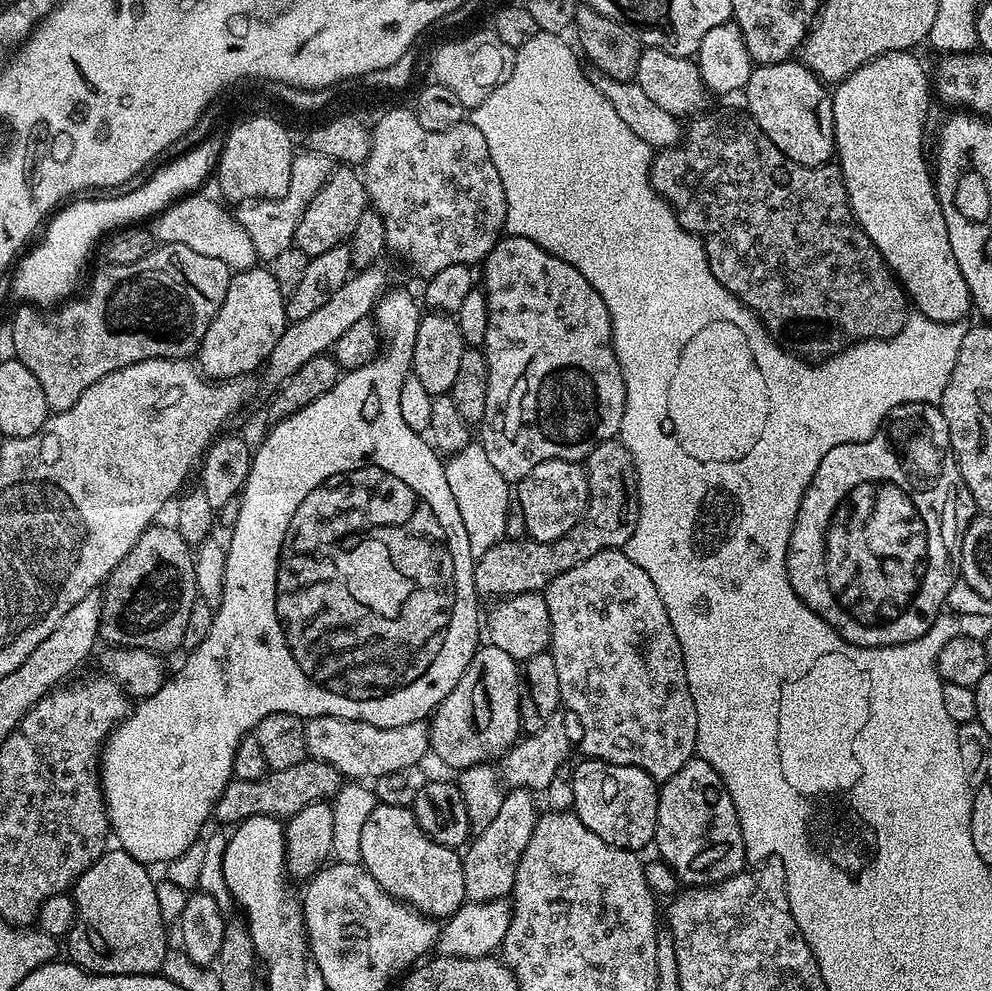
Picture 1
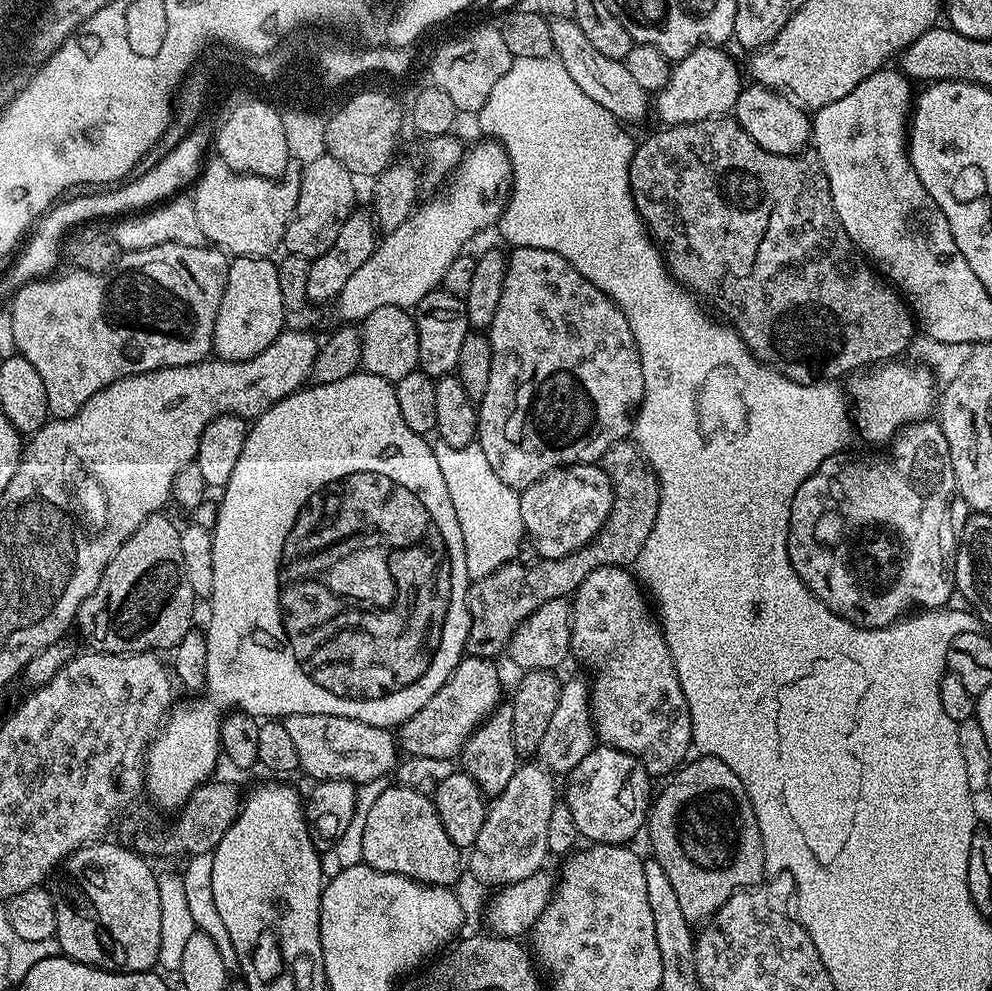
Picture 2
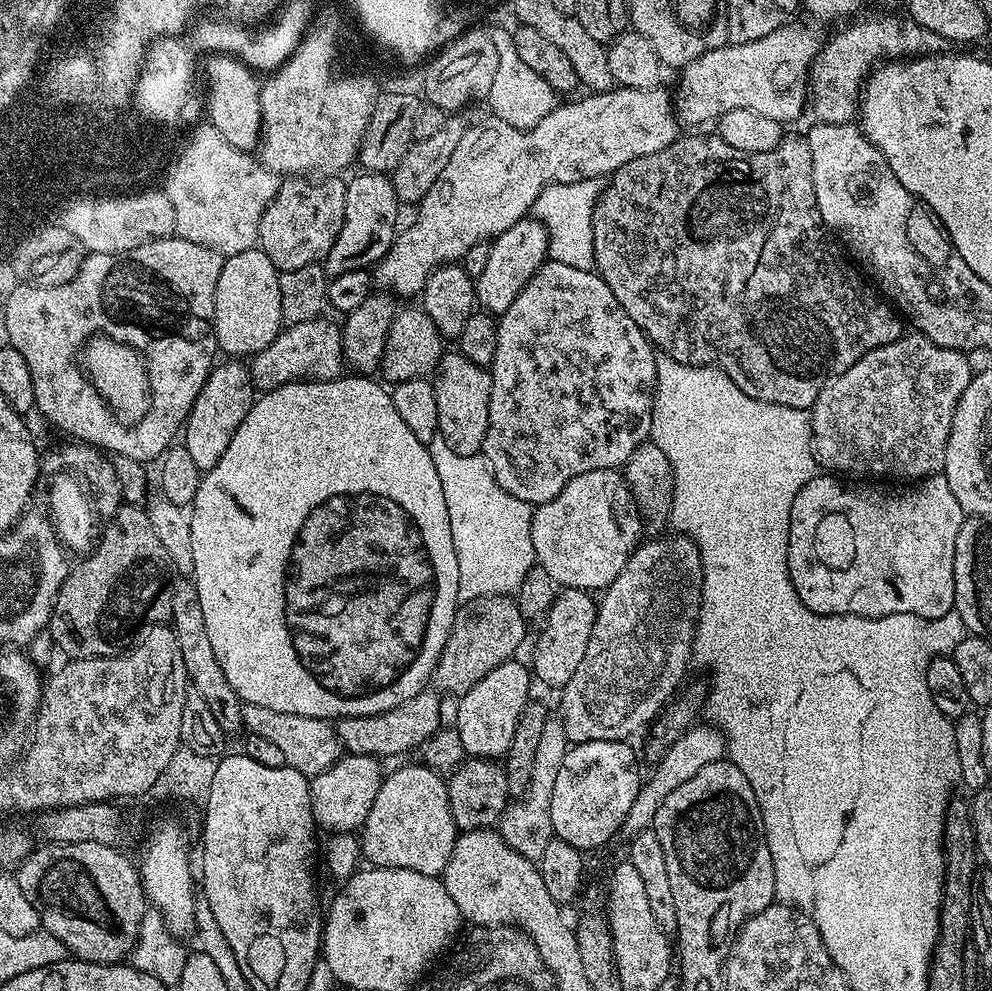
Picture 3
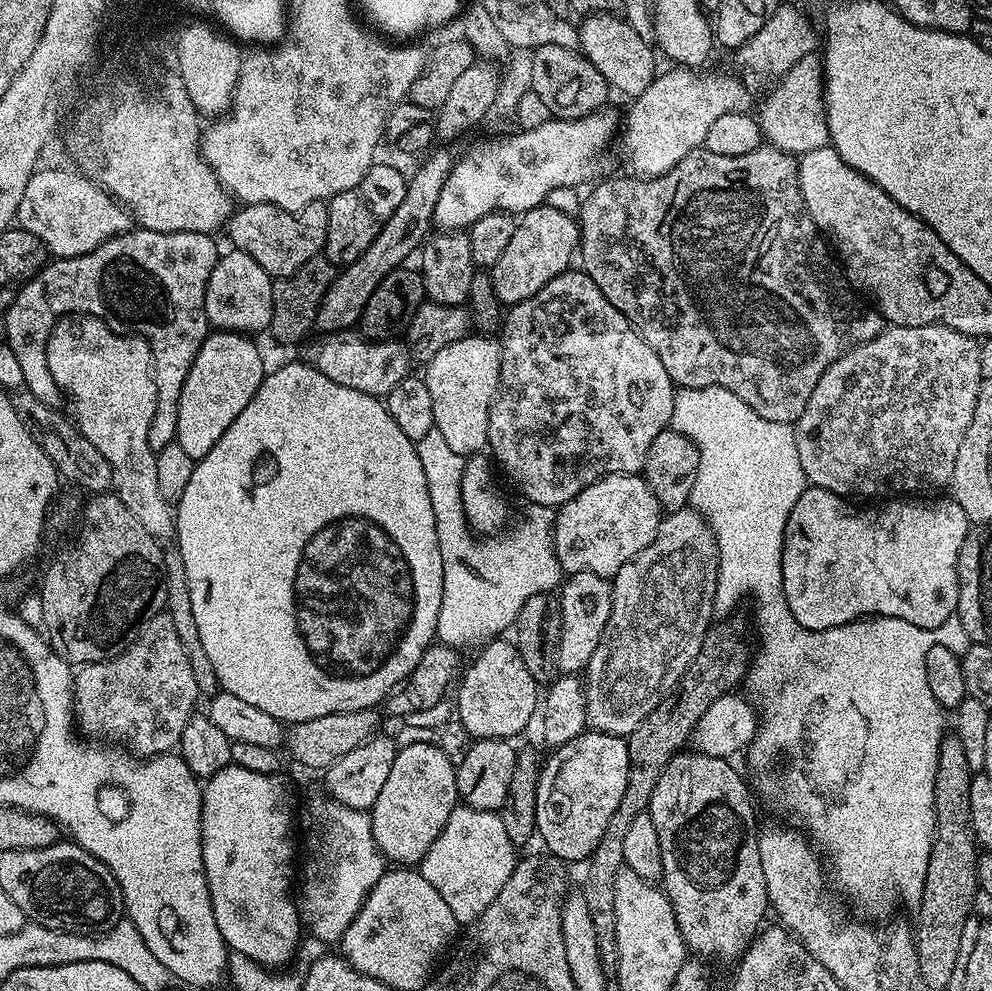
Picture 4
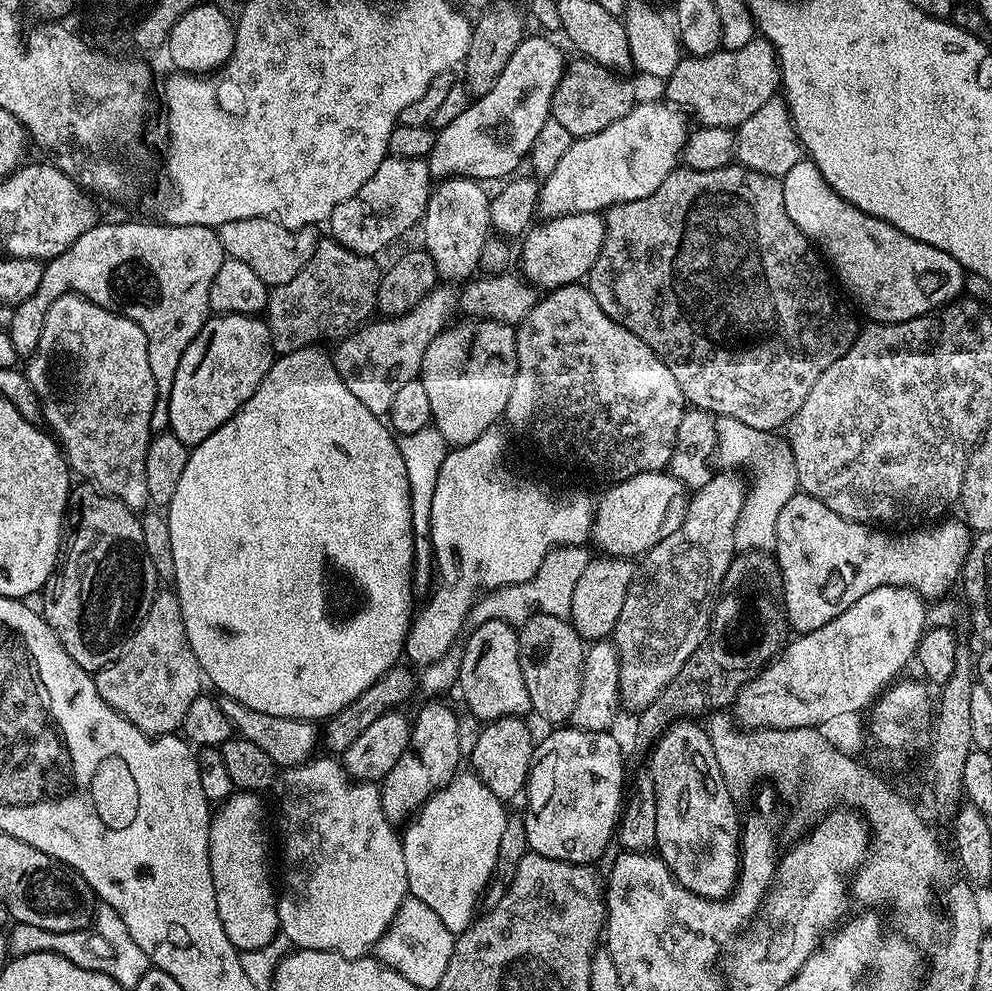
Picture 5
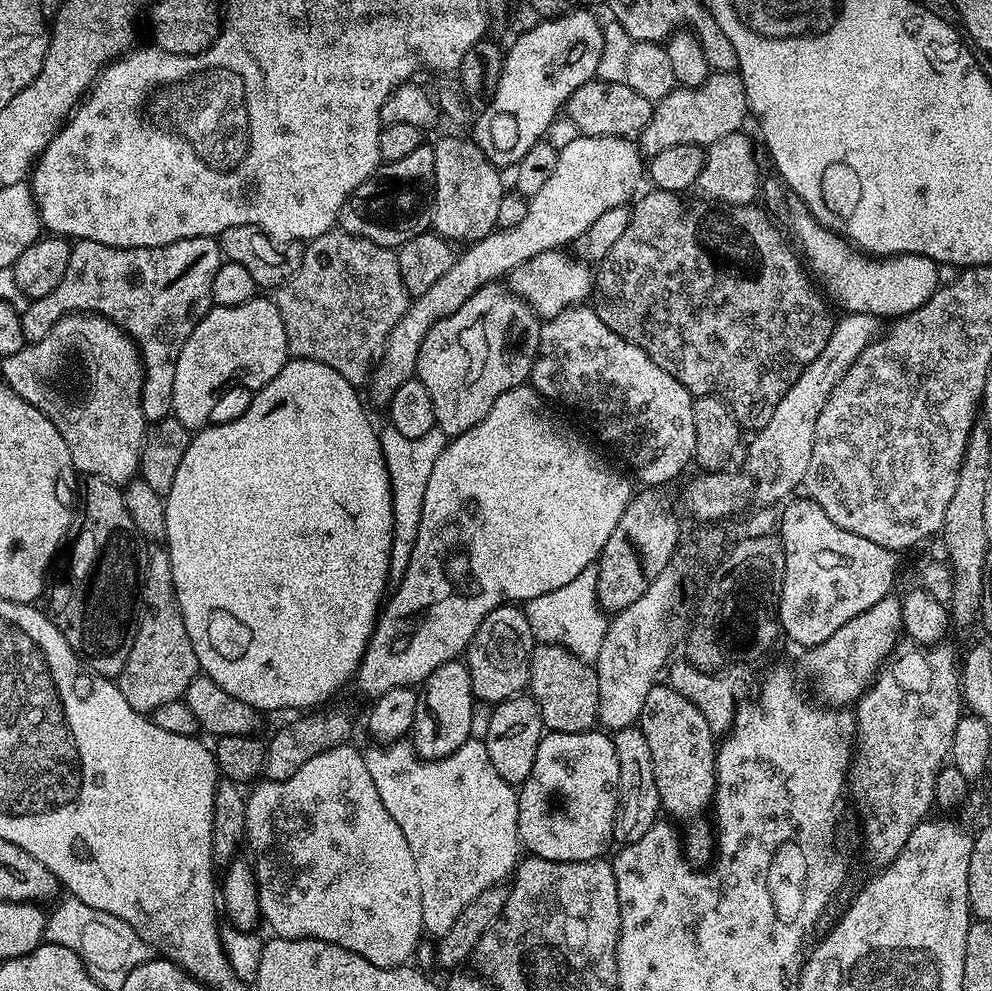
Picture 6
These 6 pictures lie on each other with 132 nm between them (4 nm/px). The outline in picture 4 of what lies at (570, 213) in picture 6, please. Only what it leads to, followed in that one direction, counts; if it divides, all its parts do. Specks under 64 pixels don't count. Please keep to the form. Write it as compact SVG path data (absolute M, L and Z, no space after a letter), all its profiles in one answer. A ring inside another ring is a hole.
M672 66L669 72L661 71L655 80L650 82L650 86L646 86L646 90L641 96L635 97L631 101L632 109L628 112L628 121L623 121L622 132L624 128L624 148L629 152L628 164L632 167L631 175L636 178L647 178L649 176L661 176L666 174L678 162L682 162L682 158L686 158L686 154L697 151L703 145L706 134L710 131L710 125L718 118L722 118L722 114L730 114L731 112L748 112L748 88L744 84L739 84L732 76L723 76L720 72L704 72L708 70L697 70L692 66ZM352 330L328 332L317 340L311 340L307 341L309 344L302 356L303 363L326 374L326 378L330 378L330 382L338 382L338 386L350 386L350 390L384 398L390 390L394 390L394 386L398 386L398 382L402 382L404 377L409 375L410 353L399 339L375 341L361 336L359 331Z

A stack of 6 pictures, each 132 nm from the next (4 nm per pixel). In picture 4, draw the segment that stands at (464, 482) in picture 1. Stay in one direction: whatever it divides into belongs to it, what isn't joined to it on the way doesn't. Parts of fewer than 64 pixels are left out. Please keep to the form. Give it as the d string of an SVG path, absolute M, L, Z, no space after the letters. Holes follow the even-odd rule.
M436 427L426 434L426 438L415 441L415 445L426 474L444 571L435 639L445 649L453 650L463 644L472 644L475 640L484 642L499 637L507 633L504 632L507 628L509 631L515 625L518 610L522 610L526 598L542 596L561 587L562 569L556 549L552 547L553 509L528 504L524 517L517 522L513 532L505 531L481 539L484 540L481 544L475 544L464 515L464 506L460 503L465 457L446 446L446 438L438 434Z

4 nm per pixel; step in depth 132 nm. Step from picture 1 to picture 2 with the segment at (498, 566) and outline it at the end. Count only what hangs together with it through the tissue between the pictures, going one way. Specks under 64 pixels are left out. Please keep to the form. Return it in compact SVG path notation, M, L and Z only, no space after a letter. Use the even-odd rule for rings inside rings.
M628 438L606 450L602 457L602 467L610 478L614 502L603 530L585 548L579 548L566 558L540 558L535 561L537 564L503 564L498 570L494 570L494 574L486 574L486 578L471 581L468 590L470 626L467 655L496 658L499 652L501 655L507 649L516 627L527 616L534 614L534 610L538 610L542 602L571 597L596 568L607 564L616 568L635 565L638 554L642 554L642 546L646 546L646 538L650 538L650 530L654 530L654 522L658 518L660 484L648 463L644 461L640 449Z

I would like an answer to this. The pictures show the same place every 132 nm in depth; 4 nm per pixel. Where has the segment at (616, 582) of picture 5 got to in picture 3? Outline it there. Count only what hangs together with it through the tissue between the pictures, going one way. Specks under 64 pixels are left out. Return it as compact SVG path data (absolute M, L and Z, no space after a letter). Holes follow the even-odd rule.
M560 588L557 591L554 602L542 621L544 629L532 648L530 671L539 683L541 680L548 688L562 690L566 682L574 678L574 670L578 670L582 658L586 658L586 646L590 646L597 607L597 597L587 588Z

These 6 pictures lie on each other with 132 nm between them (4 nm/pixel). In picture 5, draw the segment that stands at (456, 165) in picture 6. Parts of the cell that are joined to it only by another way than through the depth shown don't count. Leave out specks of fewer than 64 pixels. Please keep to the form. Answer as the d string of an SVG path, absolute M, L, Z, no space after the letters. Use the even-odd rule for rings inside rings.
M450 176L441 179L428 194L428 205L424 211L423 251L430 254L441 281L467 281L478 272L478 254L490 235L490 192L478 180L469 176Z

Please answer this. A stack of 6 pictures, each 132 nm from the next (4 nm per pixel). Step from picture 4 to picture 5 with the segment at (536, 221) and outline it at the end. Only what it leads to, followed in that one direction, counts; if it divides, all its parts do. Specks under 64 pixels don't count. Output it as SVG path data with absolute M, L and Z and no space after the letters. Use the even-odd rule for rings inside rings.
M583 212L582 214L572 214L570 216L553 216L545 219L544 224L537 223L523 237L524 245L518 248L518 268L525 280L529 284L540 290L551 290L561 288L567 284L581 283L587 277L588 271L594 266L598 258L598 250L602 250L604 241L604 221L597 213Z

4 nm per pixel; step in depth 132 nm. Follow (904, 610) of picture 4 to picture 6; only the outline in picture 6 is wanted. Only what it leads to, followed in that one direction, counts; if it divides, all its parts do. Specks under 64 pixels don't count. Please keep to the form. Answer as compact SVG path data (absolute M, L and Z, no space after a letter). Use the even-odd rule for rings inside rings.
M807 498L796 499L789 499L783 505L783 508L785 507L784 513L781 511L778 516L778 535L786 550L786 574L780 591L780 626L783 635L785 637L789 636L794 643L811 646L826 642L830 638L830 634L834 634L836 630L842 630L842 626L846 626L846 622L850 622L858 614L870 610L870 606L874 606L883 596L889 595L893 591L892 583L896 580L896 560L898 560L898 556L897 553L870 542L870 538L858 538L858 534L850 534L850 530L842 530L842 526L830 522L830 518L826 518L826 510L822 510L822 506L818 506L818 502Z

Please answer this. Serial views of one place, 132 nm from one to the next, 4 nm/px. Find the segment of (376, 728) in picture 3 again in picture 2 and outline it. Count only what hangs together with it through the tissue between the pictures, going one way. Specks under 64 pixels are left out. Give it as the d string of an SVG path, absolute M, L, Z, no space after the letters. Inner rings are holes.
M465 655L447 682L414 714L398 728L398 744L408 756L448 759L459 757L464 744L486 717L501 707L500 672L491 659Z

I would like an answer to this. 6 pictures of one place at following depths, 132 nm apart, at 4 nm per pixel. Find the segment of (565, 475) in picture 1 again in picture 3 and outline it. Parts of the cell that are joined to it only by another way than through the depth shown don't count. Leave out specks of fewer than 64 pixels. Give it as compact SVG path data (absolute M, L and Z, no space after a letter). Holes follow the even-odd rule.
M603 468L578 474L578 478L570 478L570 482L562 486L560 493L550 498L550 502L539 505L532 513L536 564L560 588L606 589L610 582L614 582L614 578L618 578L618 574L622 574L626 562L641 543L640 524L642 528L642 517L636 509L636 503L632 501L632 491L617 469Z

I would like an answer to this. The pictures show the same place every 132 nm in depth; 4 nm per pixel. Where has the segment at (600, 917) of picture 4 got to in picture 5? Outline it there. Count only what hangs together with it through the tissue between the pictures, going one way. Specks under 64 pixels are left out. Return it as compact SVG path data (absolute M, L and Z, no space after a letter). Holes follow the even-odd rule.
M740 552L733 556L730 566L726 570L726 574L722 578L720 583L720 591L717 595L716 602L712 606L712 617L708 619L708 632L704 636L703 642L698 646L698 650L694 650L694 654L690 654L690 658L682 666L682 670L678 670L678 674L674 674L674 678L666 686L666 690L662 690L662 694L658 694L658 698L650 705L650 707L643 709L639 713L640 721L636 724L636 740L641 744L645 750L651 749L655 745L656 741L660 739L660 735L677 720L686 720L689 718L700 718L705 714L711 713L713 710L724 710L735 701L736 695L744 688L746 684L749 684L756 675L777 656L780 655L786 641L790 636L790 625L788 622L788 611L784 605L784 583L782 582L782 574L780 573L780 563L776 561L775 555L772 552Z

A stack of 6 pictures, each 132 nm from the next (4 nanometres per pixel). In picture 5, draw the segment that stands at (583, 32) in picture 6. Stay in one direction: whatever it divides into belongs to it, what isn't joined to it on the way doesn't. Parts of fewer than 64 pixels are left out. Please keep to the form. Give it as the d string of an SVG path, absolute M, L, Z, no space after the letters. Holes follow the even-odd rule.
M539 35L524 39L490 91L475 97L454 122L436 132L436 141L426 158L429 175L503 181L517 171L520 163L525 163L534 140L545 131L544 123L549 123L554 90L566 67L566 59L552 41L555 39Z

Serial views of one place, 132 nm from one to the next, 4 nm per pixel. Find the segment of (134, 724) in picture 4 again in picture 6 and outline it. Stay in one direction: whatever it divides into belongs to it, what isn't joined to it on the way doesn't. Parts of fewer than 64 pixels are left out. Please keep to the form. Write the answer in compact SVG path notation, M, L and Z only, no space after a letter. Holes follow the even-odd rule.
M149 551L140 582L138 593L138 627L134 646L130 646L130 658L121 670L118 683L122 690L122 698L134 706L136 712L151 714L158 706L166 706L166 702L181 699L184 692L200 672L200 663L194 654L194 646L190 646L190 634L186 634L186 622L182 622L182 610L178 606L178 598L174 590L174 574L168 561L167 551Z

